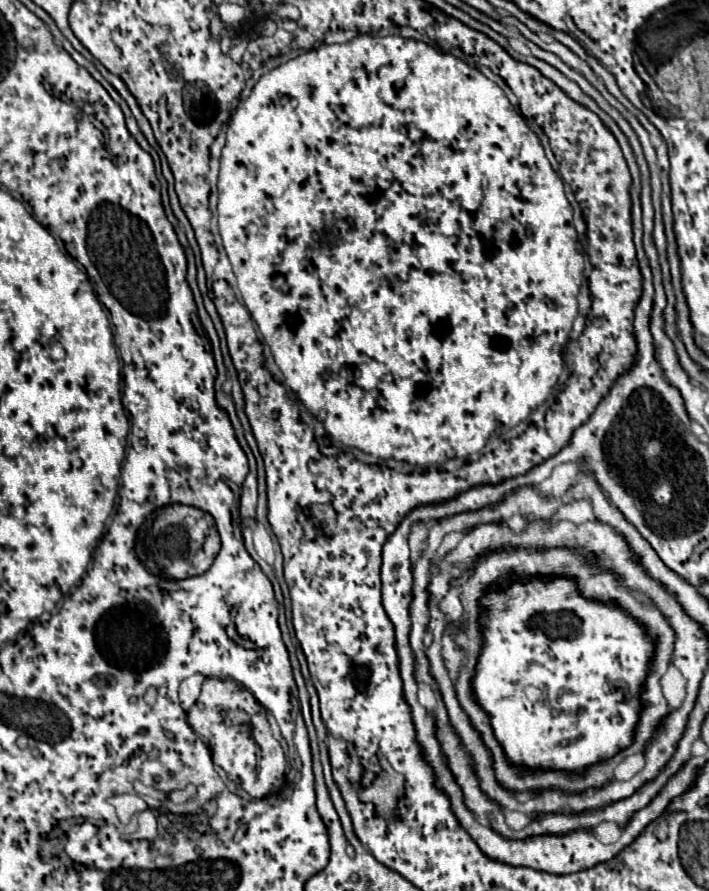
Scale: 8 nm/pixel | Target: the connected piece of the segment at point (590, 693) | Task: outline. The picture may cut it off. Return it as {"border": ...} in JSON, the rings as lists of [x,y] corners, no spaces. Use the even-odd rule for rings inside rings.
{"border":[[[572,579],[530,581],[526,585],[512,581],[510,589],[484,595],[482,605],[486,607],[482,615],[484,647],[472,685],[512,763],[530,769],[568,769],[582,773],[586,765],[608,759],[632,743],[646,661],[654,653],[652,639],[632,617],[618,607],[580,597]],[[526,687],[538,687],[540,695],[532,701],[526,695]]]}

